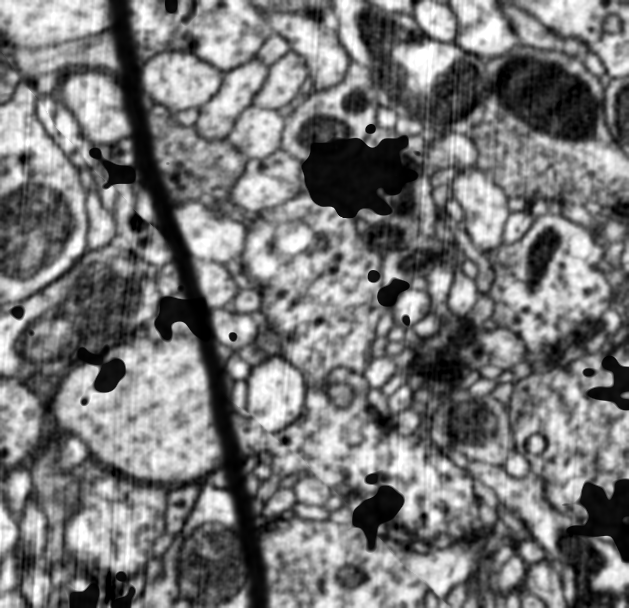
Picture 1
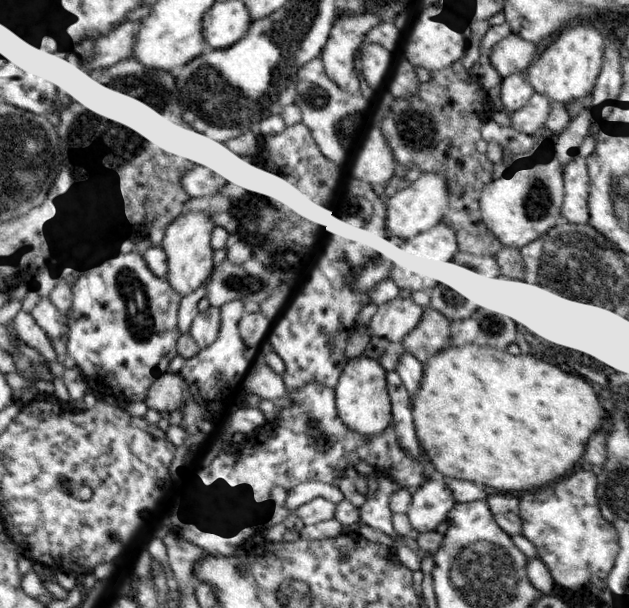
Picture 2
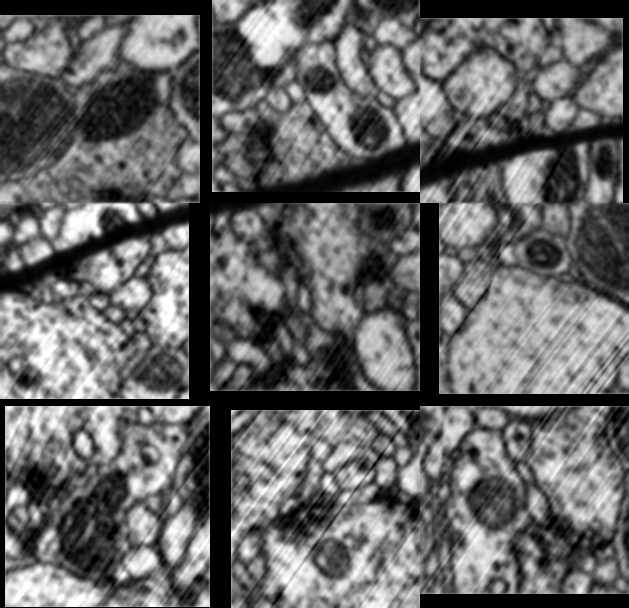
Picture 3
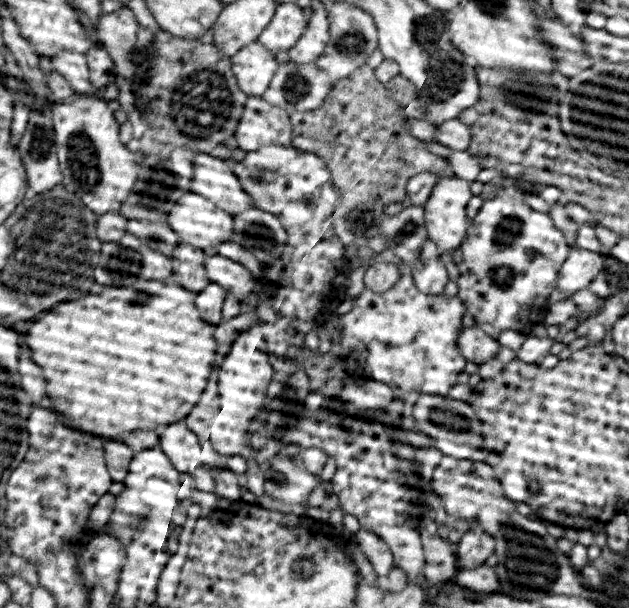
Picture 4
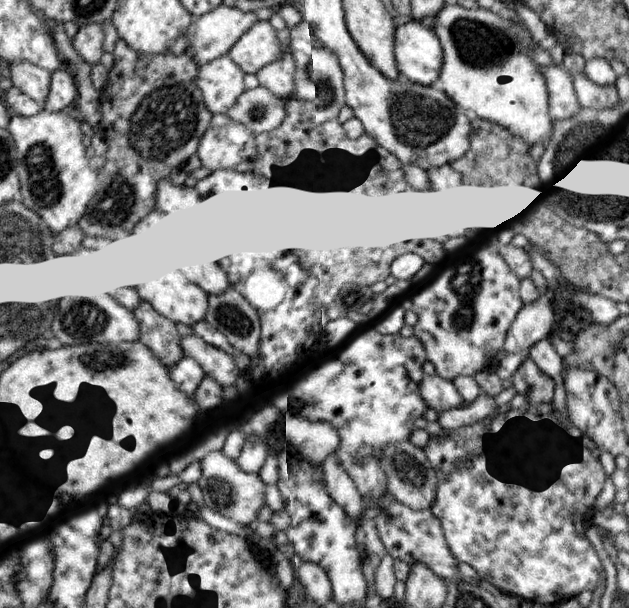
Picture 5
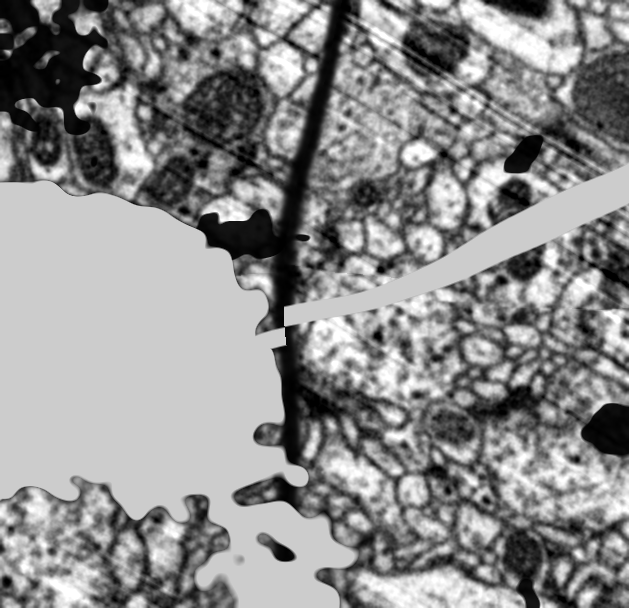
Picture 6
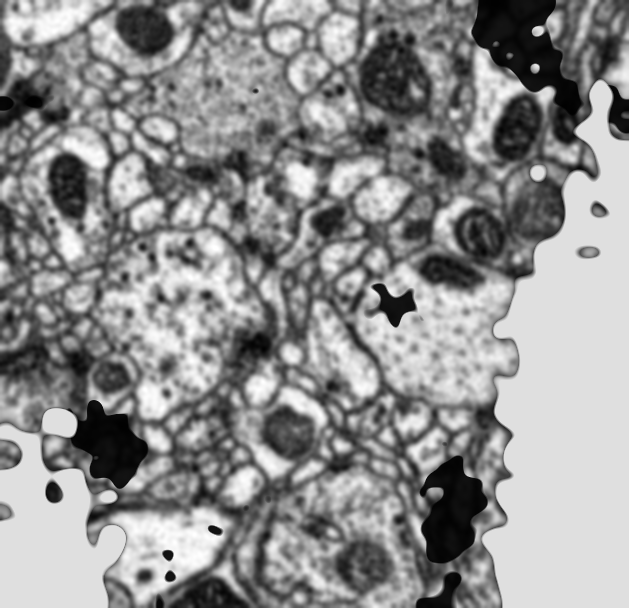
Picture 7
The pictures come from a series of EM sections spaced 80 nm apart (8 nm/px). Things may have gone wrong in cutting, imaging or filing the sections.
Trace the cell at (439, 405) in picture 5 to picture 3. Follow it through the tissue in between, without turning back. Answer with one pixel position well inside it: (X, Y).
(132, 296)

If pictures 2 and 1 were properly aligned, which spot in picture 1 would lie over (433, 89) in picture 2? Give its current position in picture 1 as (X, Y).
(189, 125)

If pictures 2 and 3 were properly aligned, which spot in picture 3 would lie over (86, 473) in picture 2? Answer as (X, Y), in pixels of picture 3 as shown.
(40, 357)

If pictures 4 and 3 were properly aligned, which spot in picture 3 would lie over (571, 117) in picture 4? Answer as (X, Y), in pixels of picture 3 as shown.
(65, 126)

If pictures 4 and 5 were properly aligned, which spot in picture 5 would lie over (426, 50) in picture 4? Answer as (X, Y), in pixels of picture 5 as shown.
(395, 118)

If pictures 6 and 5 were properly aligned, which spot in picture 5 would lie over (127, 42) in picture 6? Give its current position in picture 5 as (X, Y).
(81, 62)

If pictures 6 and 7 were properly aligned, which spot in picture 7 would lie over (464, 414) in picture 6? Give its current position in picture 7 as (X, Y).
(105, 360)

